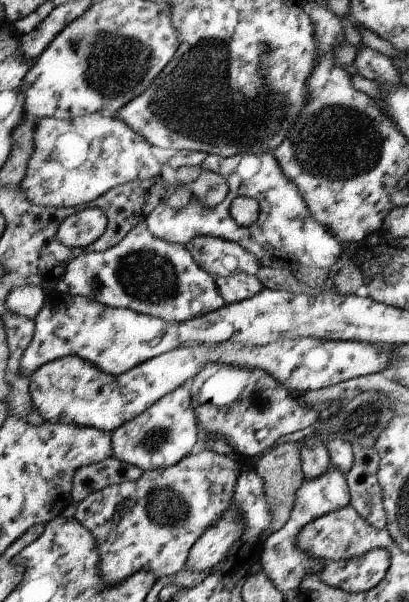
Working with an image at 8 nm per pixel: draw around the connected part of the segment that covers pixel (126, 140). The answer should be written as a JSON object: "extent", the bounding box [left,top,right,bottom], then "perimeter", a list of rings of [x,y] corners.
{"extent":[23,112,161,207],"perimeter":[[[95,112],[62,120],[58,117],[43,118],[36,129],[36,150],[31,158],[23,191],[33,203],[45,207],[84,207],[114,187],[127,182],[145,181],[160,176],[161,164],[153,156],[152,144],[143,139],[128,124],[115,115]]]}

